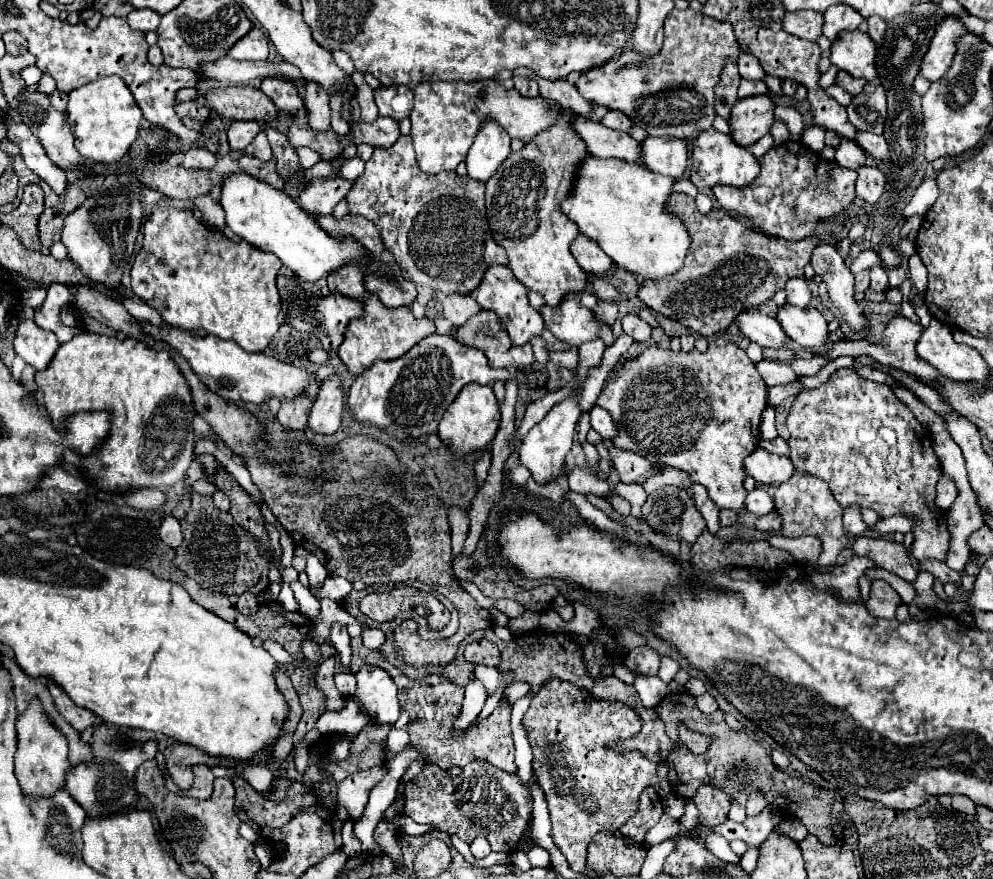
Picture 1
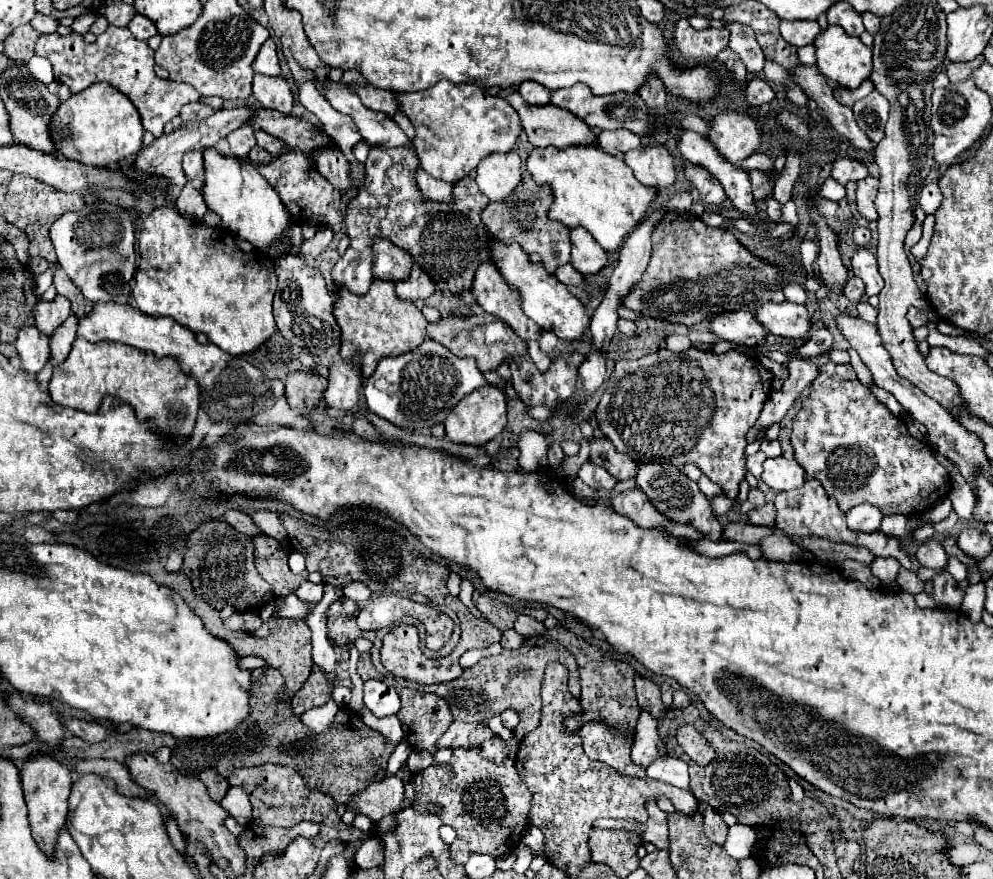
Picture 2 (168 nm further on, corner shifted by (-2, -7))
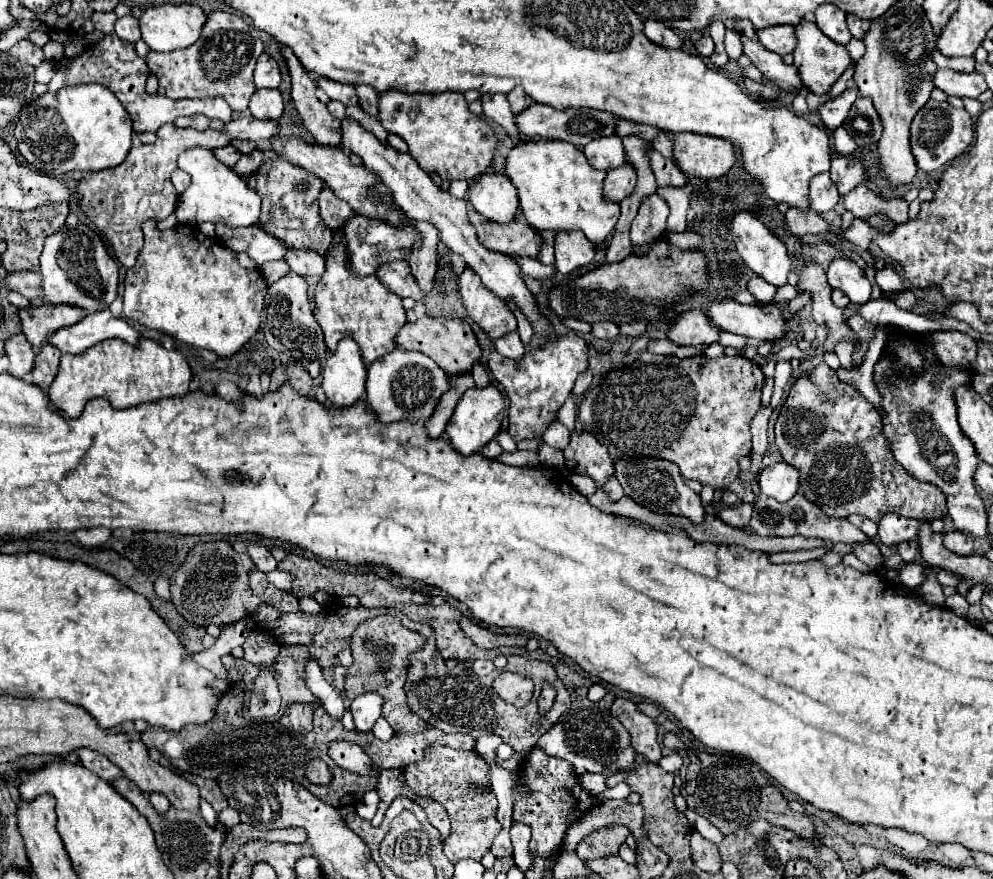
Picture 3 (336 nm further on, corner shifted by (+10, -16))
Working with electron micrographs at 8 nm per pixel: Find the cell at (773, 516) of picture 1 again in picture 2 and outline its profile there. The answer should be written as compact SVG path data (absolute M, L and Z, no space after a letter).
M766 503L762 507L756 507L752 511L748 511L748 521L752 525L766 525L766 527L774 527L774 519L776 519L776 509L772 503Z

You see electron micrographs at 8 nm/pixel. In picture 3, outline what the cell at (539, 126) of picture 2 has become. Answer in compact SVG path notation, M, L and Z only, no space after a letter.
M482 96L482 108L484 108L484 116L500 124L516 144L524 142L524 136L520 134L518 124L514 124L514 114L510 110L506 96Z

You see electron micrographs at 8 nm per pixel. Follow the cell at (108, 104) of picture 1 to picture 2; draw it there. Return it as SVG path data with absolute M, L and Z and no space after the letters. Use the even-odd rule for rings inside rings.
M102 81L86 87L80 93L72 93L70 99L58 105L58 111L50 121L50 135L54 139L56 151L64 157L84 165L110 167L142 149L144 127L134 103L116 87L110 87L110 83ZM58 133L62 139L54 139Z

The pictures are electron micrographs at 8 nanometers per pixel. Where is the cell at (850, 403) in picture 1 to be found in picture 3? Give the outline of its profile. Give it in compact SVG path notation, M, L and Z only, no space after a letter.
M820 364L810 372L804 372L792 386L786 402L780 408L776 420L776 446L786 464L800 472L802 494L814 502L830 518L846 518L850 514L862 514L872 522L878 522L884 514L894 512L904 518L933 521L946 516L946 496L938 486L916 480L894 460L890 442L882 432L882 418L878 410L864 400L864 396L850 384L840 382L836 372Z

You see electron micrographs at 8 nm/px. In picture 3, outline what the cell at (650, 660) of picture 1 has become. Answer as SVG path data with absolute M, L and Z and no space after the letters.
M616 698L610 712L628 728L632 736L632 746L638 754L644 754L648 762L658 762L662 758L660 746L656 740L656 720L640 712L636 702L626 698Z

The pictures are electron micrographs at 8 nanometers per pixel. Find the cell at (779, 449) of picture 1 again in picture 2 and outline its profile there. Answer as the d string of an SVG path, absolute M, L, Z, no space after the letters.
M766 439L766 441L762 441L762 445L760 445L760 451L766 455L766 457L780 457L782 455L782 451L780 451L780 443L776 441L776 439Z

